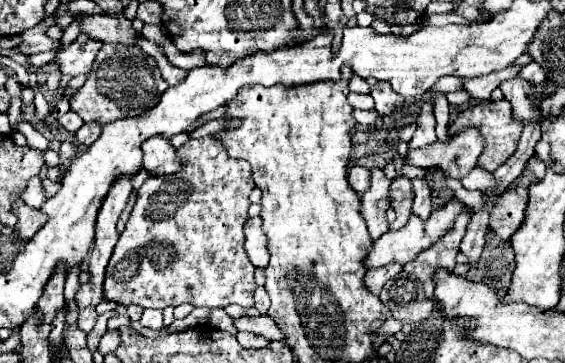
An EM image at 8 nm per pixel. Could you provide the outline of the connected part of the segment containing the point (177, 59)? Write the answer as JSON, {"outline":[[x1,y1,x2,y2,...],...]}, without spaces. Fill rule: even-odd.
{"outline":[[164,42,160,44,162,54,166,56,166,60,176,66,176,68,184,68,184,70,192,70,198,66,204,66,204,54,200,54,200,50,196,52,180,52,176,46,172,46,172,42]]}

